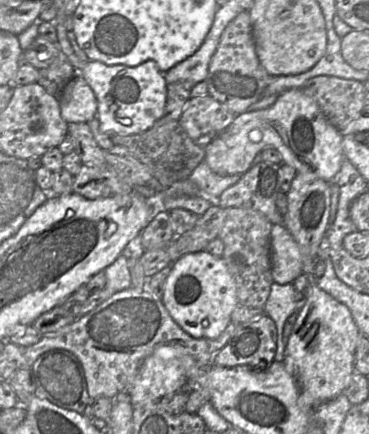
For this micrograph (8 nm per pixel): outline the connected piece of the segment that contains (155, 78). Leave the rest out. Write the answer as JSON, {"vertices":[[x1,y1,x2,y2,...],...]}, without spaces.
{"vertices":[[54,18,49,21,57,31,59,48,67,56,76,71,88,82,98,101,97,118,100,130,104,133,115,133,121,136,140,134,151,129,165,115,167,101,167,83,154,60,129,67,122,64,106,65,99,61,82,61,74,52,67,37,64,21]]}

